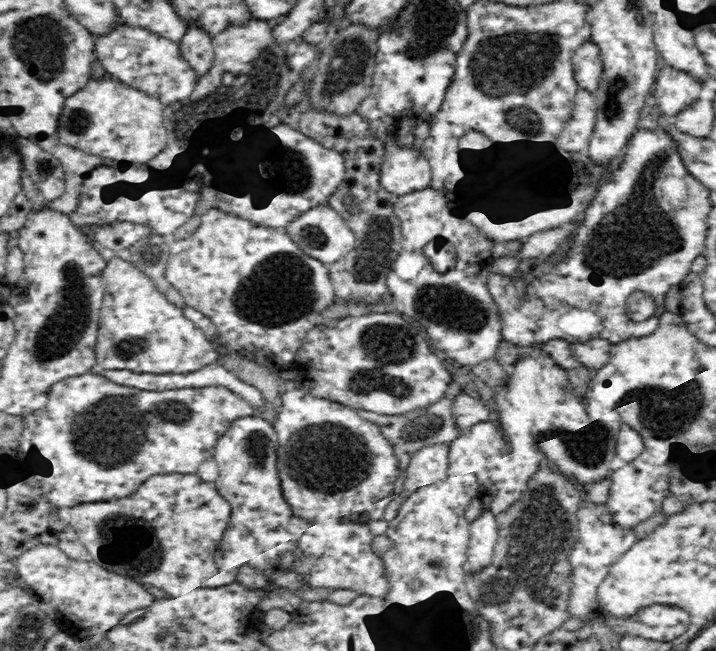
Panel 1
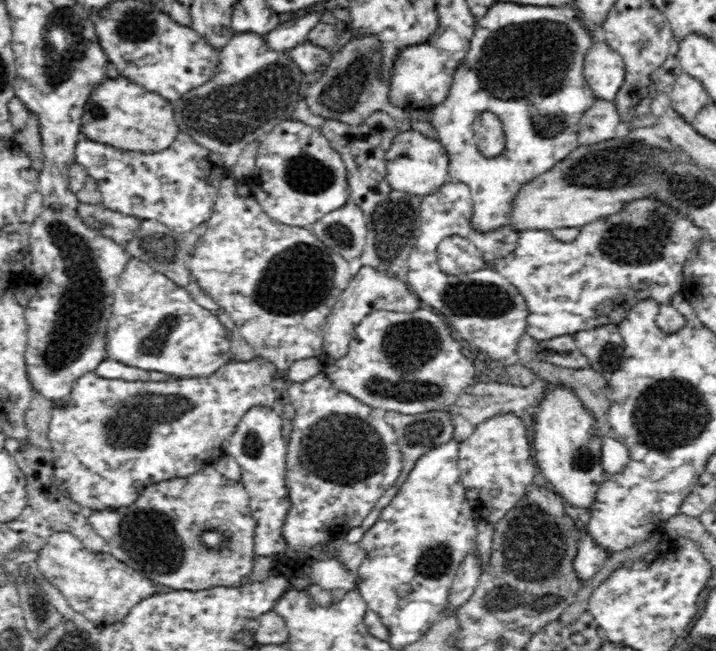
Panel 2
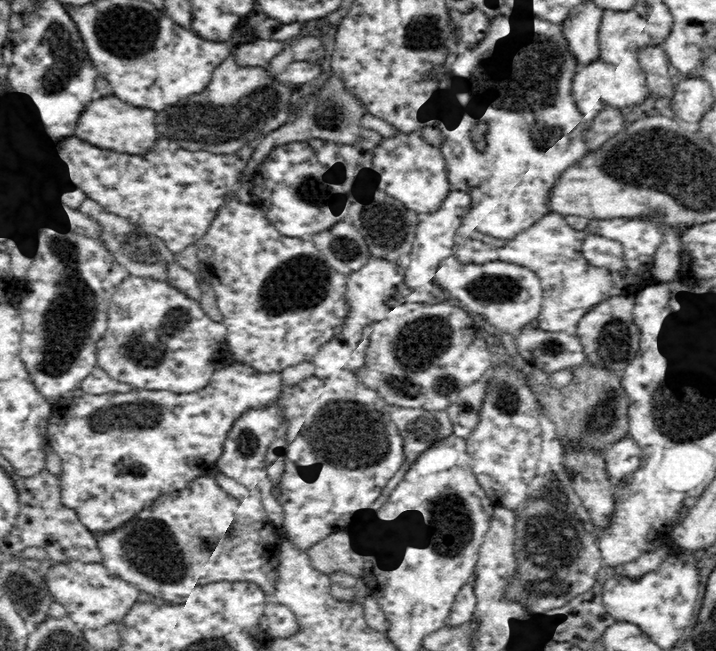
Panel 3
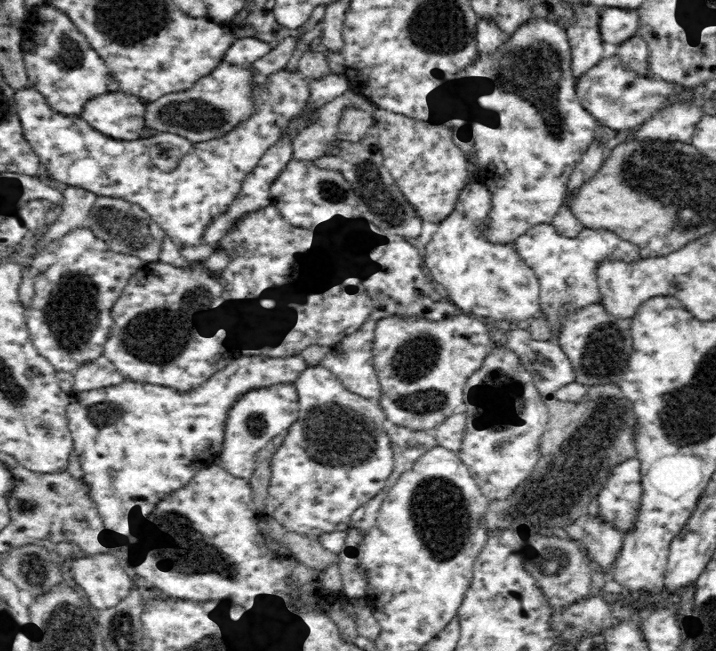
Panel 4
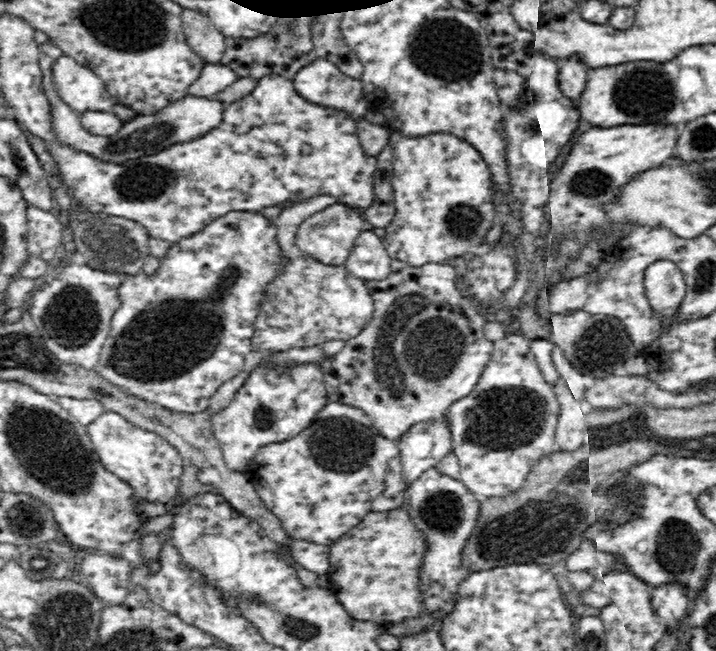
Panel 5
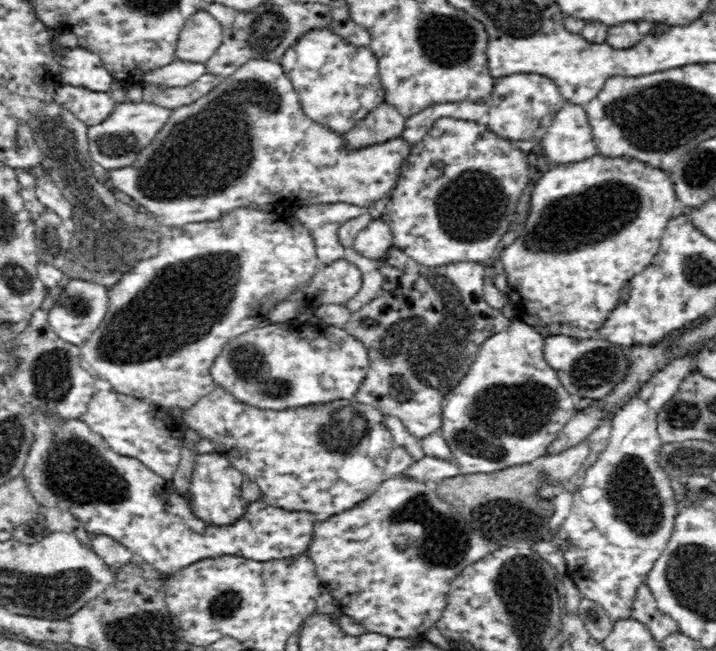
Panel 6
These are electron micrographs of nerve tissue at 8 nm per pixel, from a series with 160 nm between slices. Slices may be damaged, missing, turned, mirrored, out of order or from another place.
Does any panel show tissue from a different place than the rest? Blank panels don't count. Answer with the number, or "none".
none

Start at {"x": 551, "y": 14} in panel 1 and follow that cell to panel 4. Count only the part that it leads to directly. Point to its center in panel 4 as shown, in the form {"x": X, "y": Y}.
{"x": 528, "y": 128}

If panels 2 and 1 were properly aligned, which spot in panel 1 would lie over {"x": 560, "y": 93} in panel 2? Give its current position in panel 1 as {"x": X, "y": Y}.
{"x": 547, "y": 99}

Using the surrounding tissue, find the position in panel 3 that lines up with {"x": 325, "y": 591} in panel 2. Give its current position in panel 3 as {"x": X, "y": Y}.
{"x": 332, "y": 582}

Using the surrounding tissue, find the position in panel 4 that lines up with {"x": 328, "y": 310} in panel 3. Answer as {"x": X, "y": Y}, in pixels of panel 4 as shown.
{"x": 335, "y": 301}

